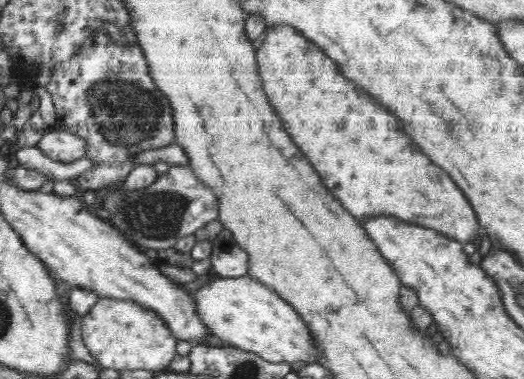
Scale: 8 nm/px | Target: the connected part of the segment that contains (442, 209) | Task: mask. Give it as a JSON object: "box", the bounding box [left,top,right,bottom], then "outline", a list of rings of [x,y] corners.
{"box":[256,26,480,244],"outline":[[[274,26],[269,30],[267,29],[266,33],[267,37],[264,44],[256,52],[258,71],[260,71],[260,77],[262,77],[262,83],[264,83],[264,91],[266,91],[266,95],[270,95],[270,103],[274,103],[274,111],[278,111],[278,115],[282,115],[282,121],[286,123],[286,131],[290,131],[290,137],[294,139],[294,143],[298,143],[298,147],[302,147],[302,153],[306,155],[306,159],[310,159],[310,163],[314,163],[314,167],[318,167],[318,171],[322,171],[322,179],[326,179],[326,187],[330,187],[330,191],[334,191],[334,195],[338,195],[338,199],[342,199],[342,205],[356,219],[390,215],[390,217],[396,217],[396,219],[400,219],[404,223],[414,223],[414,225],[420,225],[420,227],[426,227],[426,229],[436,229],[438,233],[444,233],[445,236],[453,240],[460,240],[463,244],[467,242],[476,243],[474,237],[476,237],[480,225],[478,225],[478,219],[476,219],[476,213],[474,213],[472,205],[470,205],[470,211],[464,211],[468,207],[468,203],[466,203],[466,197],[462,195],[462,191],[454,185],[454,181],[448,177],[446,171],[442,171],[438,165],[434,165],[414,145],[414,141],[400,131],[400,121],[394,115],[390,115],[382,105],[372,101],[372,97],[362,87],[358,87],[354,81],[346,79],[344,75],[340,75],[336,61],[330,59],[330,56],[324,52],[321,52],[321,48],[318,45],[302,36],[294,26]]]}

